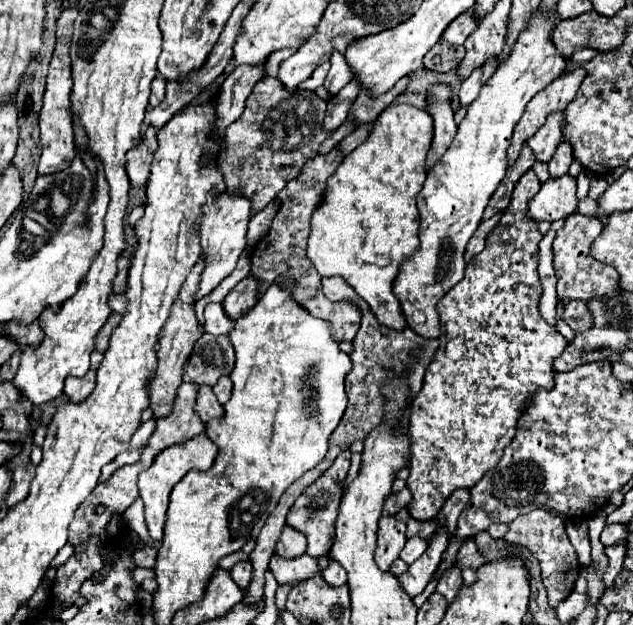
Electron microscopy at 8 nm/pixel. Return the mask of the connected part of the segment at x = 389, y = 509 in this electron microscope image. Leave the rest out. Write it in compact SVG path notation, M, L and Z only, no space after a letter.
M405 487L401 489L399 493L391 493L387 499L385 499L385 515L397 515L403 507L407 507L411 503L413 495L411 495L411 489Z

